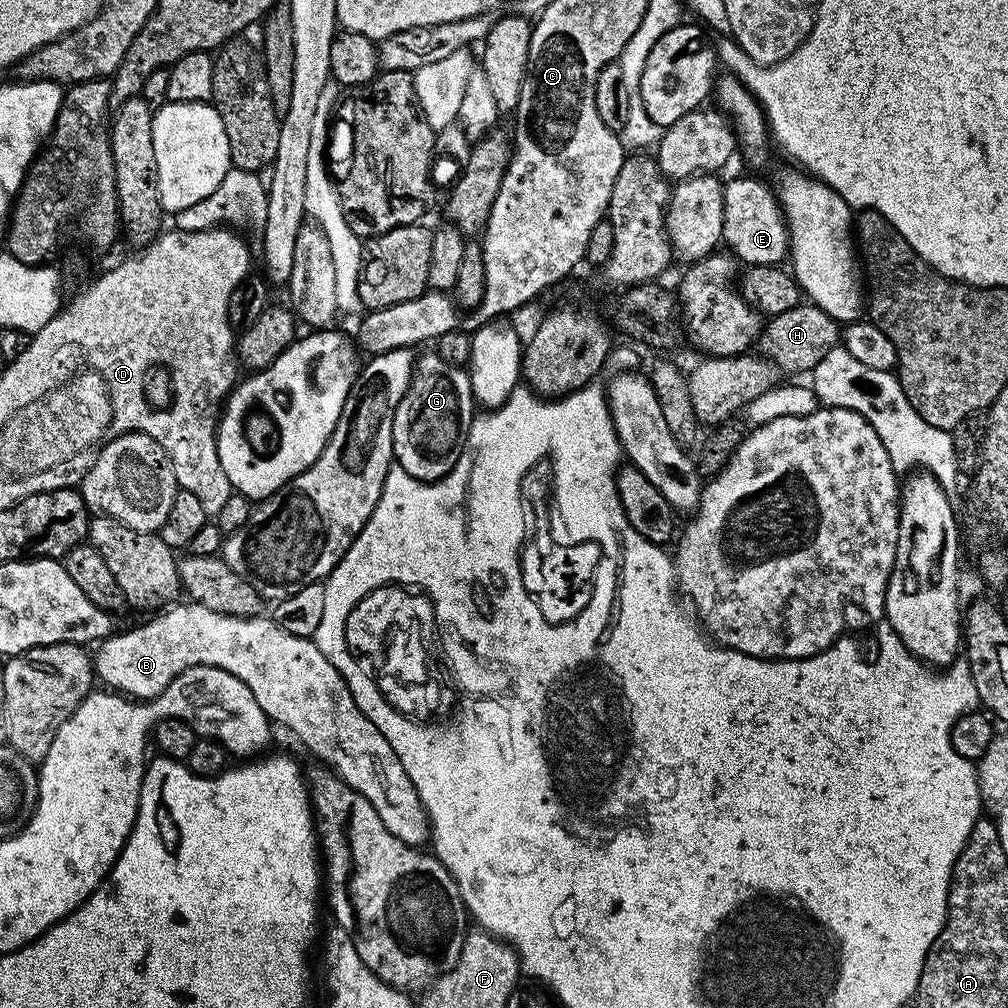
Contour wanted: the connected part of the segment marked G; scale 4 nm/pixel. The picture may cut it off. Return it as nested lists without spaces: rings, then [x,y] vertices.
[[[429,354],[415,361],[412,381],[398,402],[392,431],[392,454],[395,463],[410,478],[440,480],[464,453],[464,443],[474,419],[472,383],[464,368],[446,362],[441,356]]]

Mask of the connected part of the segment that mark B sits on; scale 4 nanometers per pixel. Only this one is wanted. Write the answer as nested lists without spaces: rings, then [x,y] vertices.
[[[176,602],[169,612],[132,628],[129,632],[117,631],[115,634],[99,641],[97,652],[94,652],[94,676],[101,685],[107,686],[113,693],[123,694],[137,701],[153,700],[178,674],[190,670],[194,666],[214,666],[234,674],[254,694],[258,706],[268,715],[269,721],[277,725],[285,724],[314,755],[318,756],[336,775],[341,776],[349,786],[358,790],[378,810],[378,818],[382,818],[382,826],[394,834],[402,842],[420,846],[429,839],[430,821],[418,798],[418,790],[414,782],[402,770],[402,762],[398,762],[398,754],[394,754],[394,746],[382,738],[382,730],[358,710],[358,702],[350,694],[342,674],[318,650],[315,639],[306,636],[286,634],[282,626],[278,626],[271,618],[259,616],[227,616],[218,614],[201,604]]]

